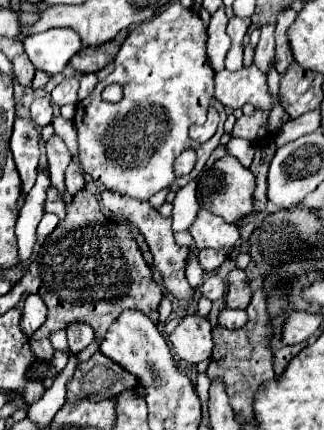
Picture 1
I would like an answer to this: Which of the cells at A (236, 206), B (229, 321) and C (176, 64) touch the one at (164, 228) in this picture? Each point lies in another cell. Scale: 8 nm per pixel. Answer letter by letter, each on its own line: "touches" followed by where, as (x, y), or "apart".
A: apart
B: apart
C: touches (124, 194)

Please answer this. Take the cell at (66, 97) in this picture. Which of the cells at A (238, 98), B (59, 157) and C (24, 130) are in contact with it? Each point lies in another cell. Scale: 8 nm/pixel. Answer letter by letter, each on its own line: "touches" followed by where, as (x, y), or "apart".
A: apart
B: apart
C: apart

